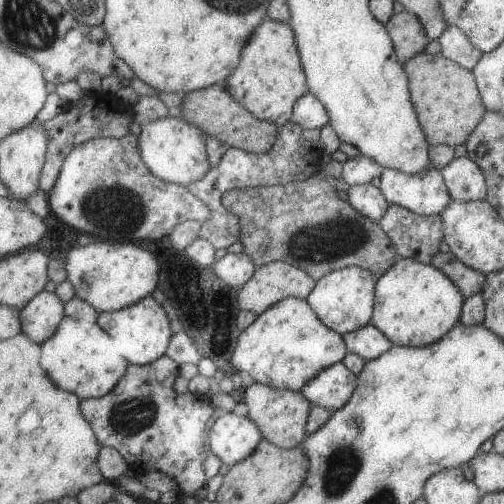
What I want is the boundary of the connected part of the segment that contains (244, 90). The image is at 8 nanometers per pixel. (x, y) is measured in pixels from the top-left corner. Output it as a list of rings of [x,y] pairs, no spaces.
[[[267,18],[256,26],[240,50],[238,68],[226,78],[224,86],[255,118],[276,122],[278,127],[289,123],[296,100],[309,93],[292,27],[288,23]]]

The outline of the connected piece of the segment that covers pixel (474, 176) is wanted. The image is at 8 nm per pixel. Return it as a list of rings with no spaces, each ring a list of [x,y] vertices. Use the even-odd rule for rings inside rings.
[[[468,156],[455,157],[439,172],[454,201],[487,200],[484,174]]]

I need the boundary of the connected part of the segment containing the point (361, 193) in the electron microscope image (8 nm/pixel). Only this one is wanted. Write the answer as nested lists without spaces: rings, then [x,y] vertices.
[[[370,182],[368,184],[353,185],[348,190],[349,204],[362,216],[374,220],[378,220],[386,214],[389,203],[382,195],[382,192]]]

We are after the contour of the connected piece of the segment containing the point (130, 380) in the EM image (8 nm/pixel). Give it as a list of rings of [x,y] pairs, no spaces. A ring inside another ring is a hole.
[[[165,355],[146,366],[130,364],[124,376],[108,394],[101,398],[84,399],[80,406],[101,446],[118,450],[132,470],[162,472],[176,480],[184,496],[195,496],[200,489],[205,489],[208,482],[204,462],[210,454],[206,452],[206,441],[215,408],[205,395],[200,396],[189,391],[186,394],[176,393],[174,384],[178,376],[179,365]]]

